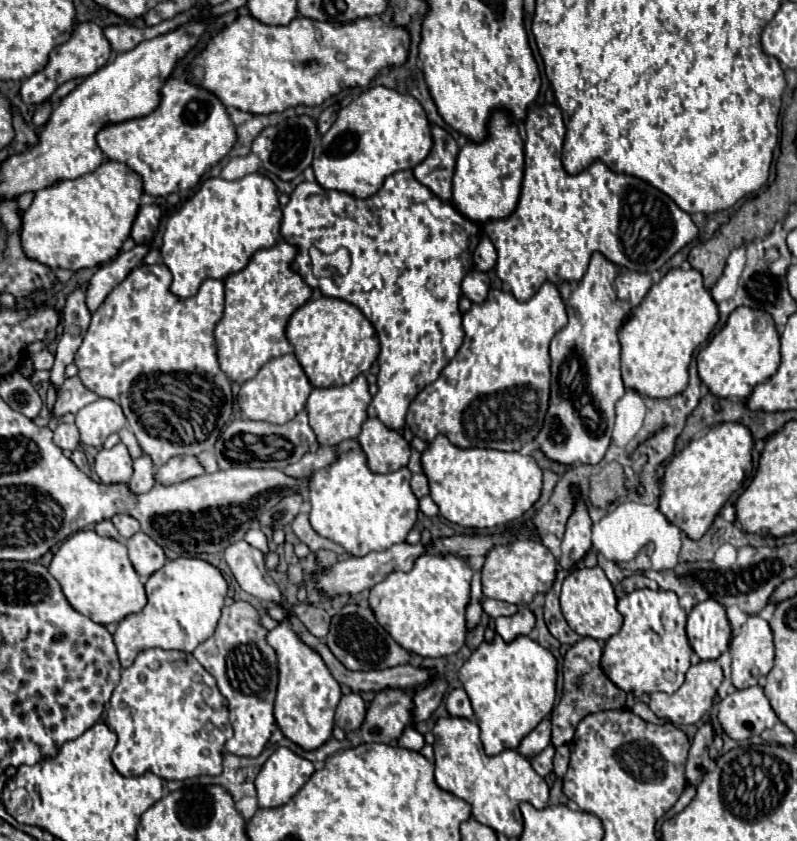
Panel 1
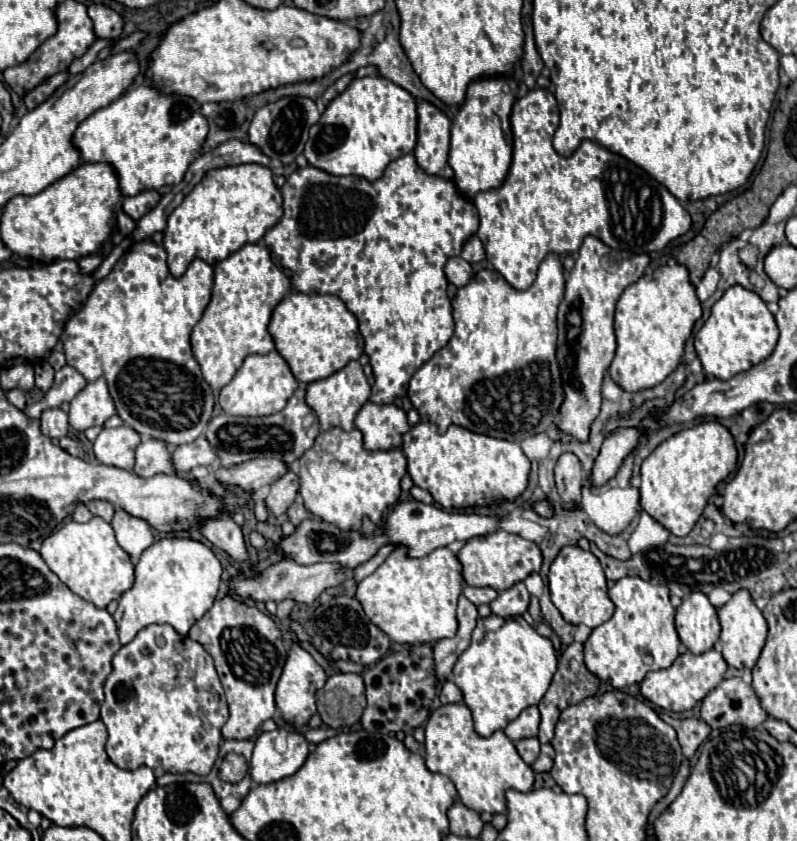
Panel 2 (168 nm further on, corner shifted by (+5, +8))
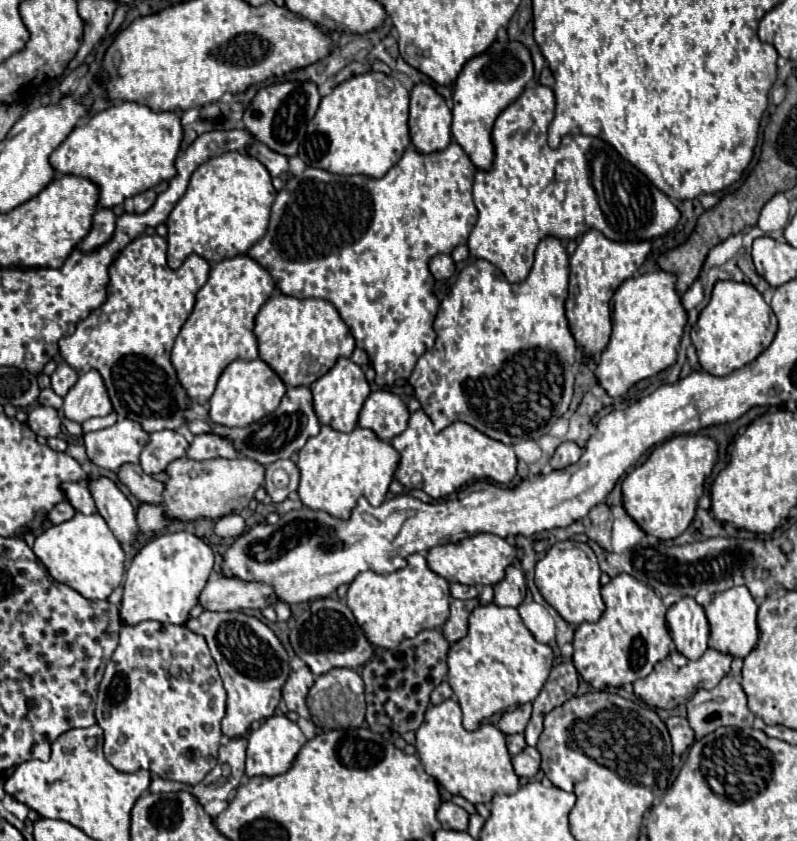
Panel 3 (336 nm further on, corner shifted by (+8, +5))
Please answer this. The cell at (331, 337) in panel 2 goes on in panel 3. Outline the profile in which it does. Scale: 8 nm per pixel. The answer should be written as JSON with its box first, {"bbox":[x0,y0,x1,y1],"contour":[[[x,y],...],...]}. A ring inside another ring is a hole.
{"bbox":[254,292,356,386],"contour":[[[274,292],[260,308],[254,334],[258,338],[260,360],[264,360],[286,386],[310,386],[324,376],[338,358],[350,358],[356,348],[348,326],[328,300],[300,300],[280,292]]]}

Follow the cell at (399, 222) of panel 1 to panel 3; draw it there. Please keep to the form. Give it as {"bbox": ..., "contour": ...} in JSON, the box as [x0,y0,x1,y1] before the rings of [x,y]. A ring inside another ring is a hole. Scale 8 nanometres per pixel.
{"bbox":[248,142,478,388],"contour":[[[450,142],[450,146],[442,152],[424,156],[418,154],[412,146],[404,152],[404,156],[400,158],[400,162],[396,166],[392,166],[388,170],[386,176],[382,178],[366,178],[366,176],[338,176],[338,174],[330,174],[326,170],[318,170],[318,168],[306,168],[300,176],[292,176],[288,178],[286,186],[278,192],[274,206],[272,206],[272,216],[270,216],[270,226],[268,232],[264,234],[264,238],[260,242],[256,242],[248,254],[262,264],[274,278],[276,286],[282,290],[282,294],[286,296],[294,296],[294,298],[324,298],[328,302],[332,302],[336,306],[336,310],[340,312],[342,320],[348,324],[356,346],[362,348],[368,354],[368,360],[372,364],[372,368],[376,370],[376,384],[380,388],[392,388],[396,380],[408,380],[418,358],[428,352],[434,342],[436,342],[436,330],[434,330],[434,320],[438,316],[438,308],[440,308],[440,300],[434,294],[434,276],[430,274],[430,260],[436,254],[452,254],[452,250],[458,244],[468,242],[468,236],[478,220],[478,210],[472,202],[472,180],[474,180],[474,166],[468,160],[468,156],[464,154],[464,150],[456,144]]]}

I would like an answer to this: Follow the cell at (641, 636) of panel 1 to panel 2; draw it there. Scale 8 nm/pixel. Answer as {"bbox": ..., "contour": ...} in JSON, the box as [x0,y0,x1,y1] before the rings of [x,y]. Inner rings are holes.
{"bbox":[583,577,679,689],"contour":[[[623,577],[609,589],[609,599],[615,605],[615,613],[609,621],[595,627],[589,639],[583,643],[585,647],[585,665],[597,675],[597,679],[613,685],[615,689],[623,689],[633,683],[641,683],[649,671],[667,669],[679,655],[679,635],[675,631],[675,607],[669,601],[669,589],[665,585],[653,585],[643,581],[641,577]]]}

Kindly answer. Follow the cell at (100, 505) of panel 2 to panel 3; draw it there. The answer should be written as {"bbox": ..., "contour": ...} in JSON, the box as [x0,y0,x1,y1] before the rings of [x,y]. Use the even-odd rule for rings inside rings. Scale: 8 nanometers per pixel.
{"bbox":[62,484,98,514],"contour":[[[66,484],[66,486],[62,486],[62,490],[66,490],[66,498],[76,508],[76,512],[82,512],[82,514],[96,514],[98,512],[94,498],[86,486]]]}

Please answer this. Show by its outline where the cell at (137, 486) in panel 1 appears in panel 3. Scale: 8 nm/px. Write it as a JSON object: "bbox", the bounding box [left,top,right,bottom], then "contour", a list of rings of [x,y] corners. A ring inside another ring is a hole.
{"bbox":[140,430,188,476],"contour":[[[160,430],[158,434],[150,434],[150,442],[140,454],[140,466],[146,474],[156,476],[164,472],[170,462],[182,458],[186,446],[188,442],[180,432],[174,434],[172,430]]]}

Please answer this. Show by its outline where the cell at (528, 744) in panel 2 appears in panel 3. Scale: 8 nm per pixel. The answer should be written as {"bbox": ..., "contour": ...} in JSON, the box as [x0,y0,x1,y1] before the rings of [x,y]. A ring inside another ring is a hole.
{"bbox":[506,734,528,756],"contour":[[[512,734],[512,736],[508,736],[508,738],[506,738],[506,744],[508,744],[508,752],[510,752],[512,756],[520,754],[520,752],[528,746],[526,740],[524,740],[524,734]]]}

